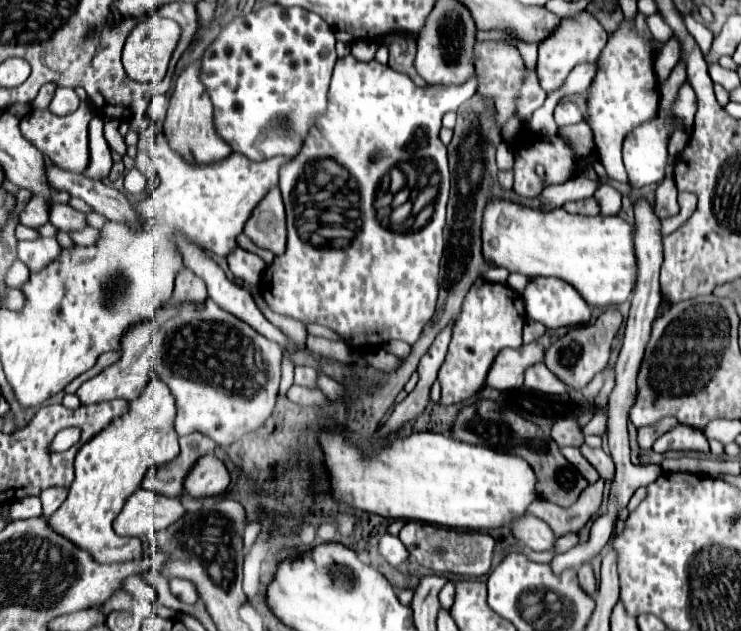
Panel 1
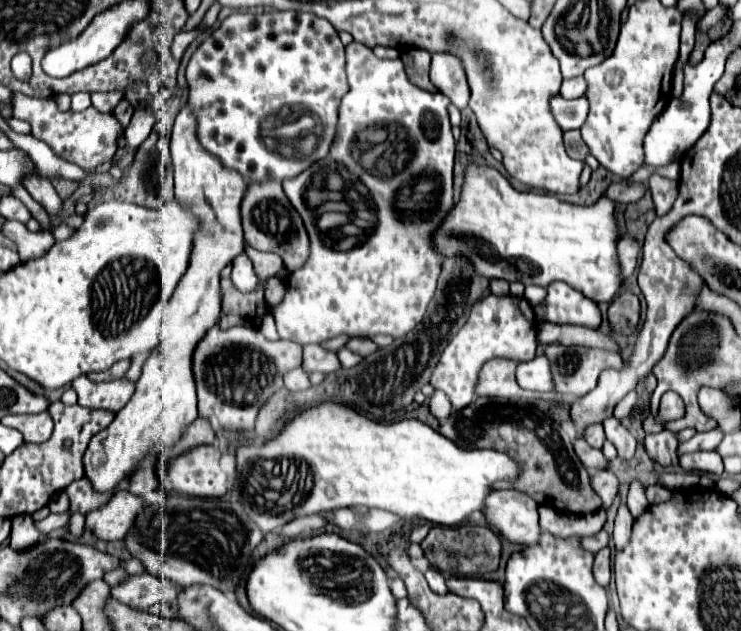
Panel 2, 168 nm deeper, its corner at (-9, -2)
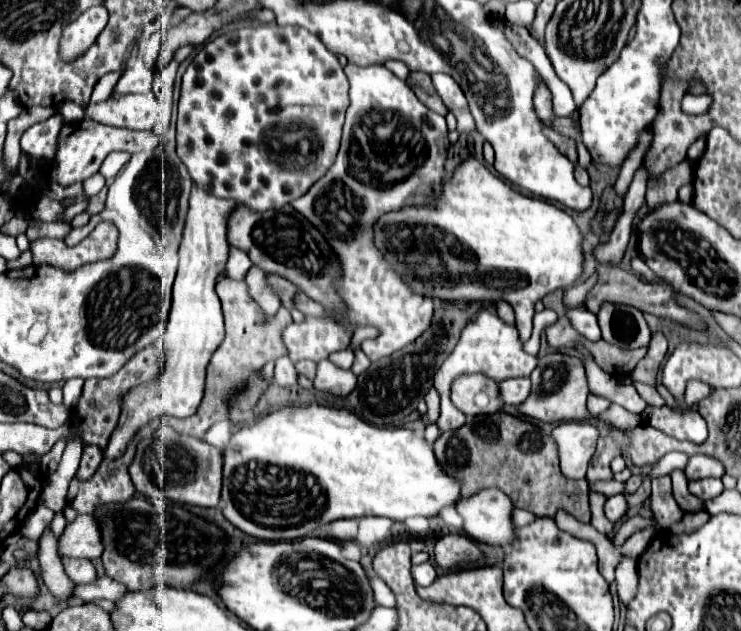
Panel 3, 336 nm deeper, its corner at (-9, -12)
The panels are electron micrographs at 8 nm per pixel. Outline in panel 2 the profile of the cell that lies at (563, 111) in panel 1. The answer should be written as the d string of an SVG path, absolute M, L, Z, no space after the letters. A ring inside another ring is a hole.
M555 94L549 100L549 108L551 114L555 118L555 122L563 128L563 130L573 130L573 128L581 128L585 118L587 118L587 100L585 98L575 98L575 100L565 100L559 94Z

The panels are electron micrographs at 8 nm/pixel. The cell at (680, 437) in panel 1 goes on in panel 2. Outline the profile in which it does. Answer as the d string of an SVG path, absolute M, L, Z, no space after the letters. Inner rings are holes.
M695 452L695 454L683 454L679 456L679 464L685 472L703 472L703 474L723 474L723 460L713 452Z

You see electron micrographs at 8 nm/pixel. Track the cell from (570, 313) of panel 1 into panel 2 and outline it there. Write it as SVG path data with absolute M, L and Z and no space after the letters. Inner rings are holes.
M553 282L547 288L547 298L543 304L547 308L545 316L549 322L579 324L587 328L599 328L601 324L601 312L597 304L563 282Z

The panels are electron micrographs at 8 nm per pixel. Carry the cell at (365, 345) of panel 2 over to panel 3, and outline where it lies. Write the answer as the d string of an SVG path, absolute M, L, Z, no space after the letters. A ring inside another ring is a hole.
M347 348L347 350L339 350L339 352L333 352L333 354L329 356L329 360L331 360L335 366L339 366L339 368L351 368L353 358L355 358L355 354L351 354L349 348Z

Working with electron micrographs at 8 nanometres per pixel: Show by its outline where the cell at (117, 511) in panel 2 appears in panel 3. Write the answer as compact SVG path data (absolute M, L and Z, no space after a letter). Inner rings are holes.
M77 516L73 524L65 528L65 532L59 538L59 552L69 558L87 558L95 560L103 554L103 536L99 536L99 524L95 524L93 516Z

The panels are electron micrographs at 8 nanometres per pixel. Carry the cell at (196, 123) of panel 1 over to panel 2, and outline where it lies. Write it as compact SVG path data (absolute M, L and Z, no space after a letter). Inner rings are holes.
M185 106L173 128L171 136L171 156L173 156L173 168L175 168L175 196L179 198L179 204L187 208L189 212L195 214L199 220L199 228L195 230L193 236L193 246L191 246L191 264L187 266L187 272L179 280L165 312L163 312L163 322L161 322L161 342L159 346L149 354L141 368L141 376L135 382L135 394L131 400L115 414L113 422L93 436L87 452L85 452L85 476L91 478L91 484L95 486L97 492L107 492L113 490L123 478L127 478L135 466L141 462L141 458L153 448L165 448L177 442L177 438L183 434L183 430L197 418L197 394L195 394L195 378L193 378L193 352L199 344L199 340L211 330L221 314L221 290L219 290L219 272L245 248L243 240L243 228L241 228L241 216L239 216L239 204L245 194L245 180L235 174L235 170L223 170L203 146L199 146L199 140L195 138L195 118Z

